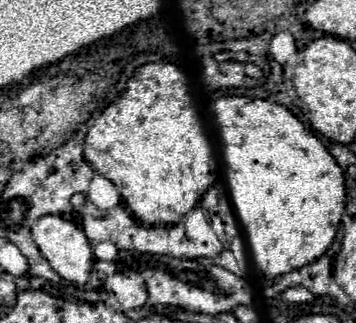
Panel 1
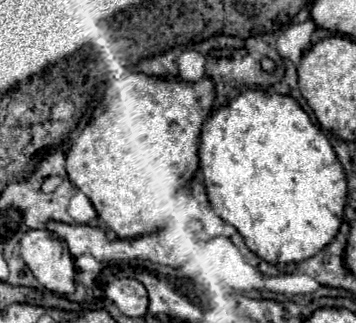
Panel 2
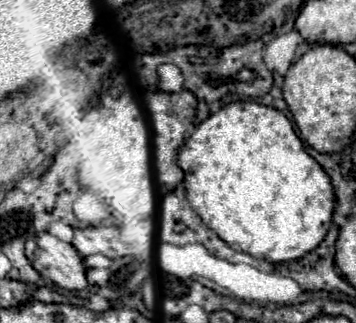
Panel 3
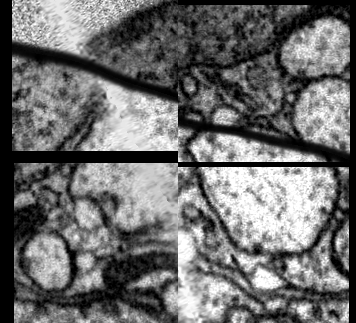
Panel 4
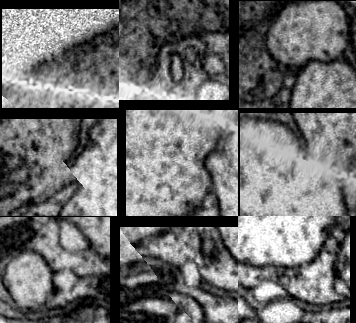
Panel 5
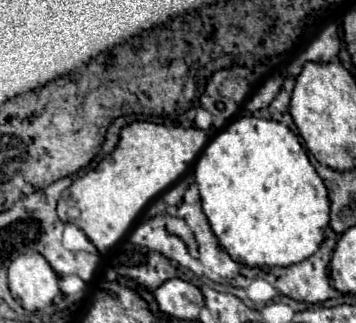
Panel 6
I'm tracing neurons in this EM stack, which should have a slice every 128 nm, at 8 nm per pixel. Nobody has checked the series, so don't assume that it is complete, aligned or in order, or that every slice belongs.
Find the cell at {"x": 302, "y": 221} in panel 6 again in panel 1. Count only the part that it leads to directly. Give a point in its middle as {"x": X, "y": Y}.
{"x": 262, "y": 181}

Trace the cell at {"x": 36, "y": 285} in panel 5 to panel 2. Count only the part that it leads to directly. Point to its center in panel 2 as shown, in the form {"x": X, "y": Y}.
{"x": 48, "y": 257}

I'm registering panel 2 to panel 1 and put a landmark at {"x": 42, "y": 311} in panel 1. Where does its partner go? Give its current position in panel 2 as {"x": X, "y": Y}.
{"x": 31, "y": 321}

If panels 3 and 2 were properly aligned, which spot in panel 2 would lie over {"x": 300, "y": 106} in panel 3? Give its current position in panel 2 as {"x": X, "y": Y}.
{"x": 317, "y": 101}

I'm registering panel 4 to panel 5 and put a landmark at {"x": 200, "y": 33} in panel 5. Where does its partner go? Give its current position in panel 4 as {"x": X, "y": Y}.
{"x": 212, "y": 63}

